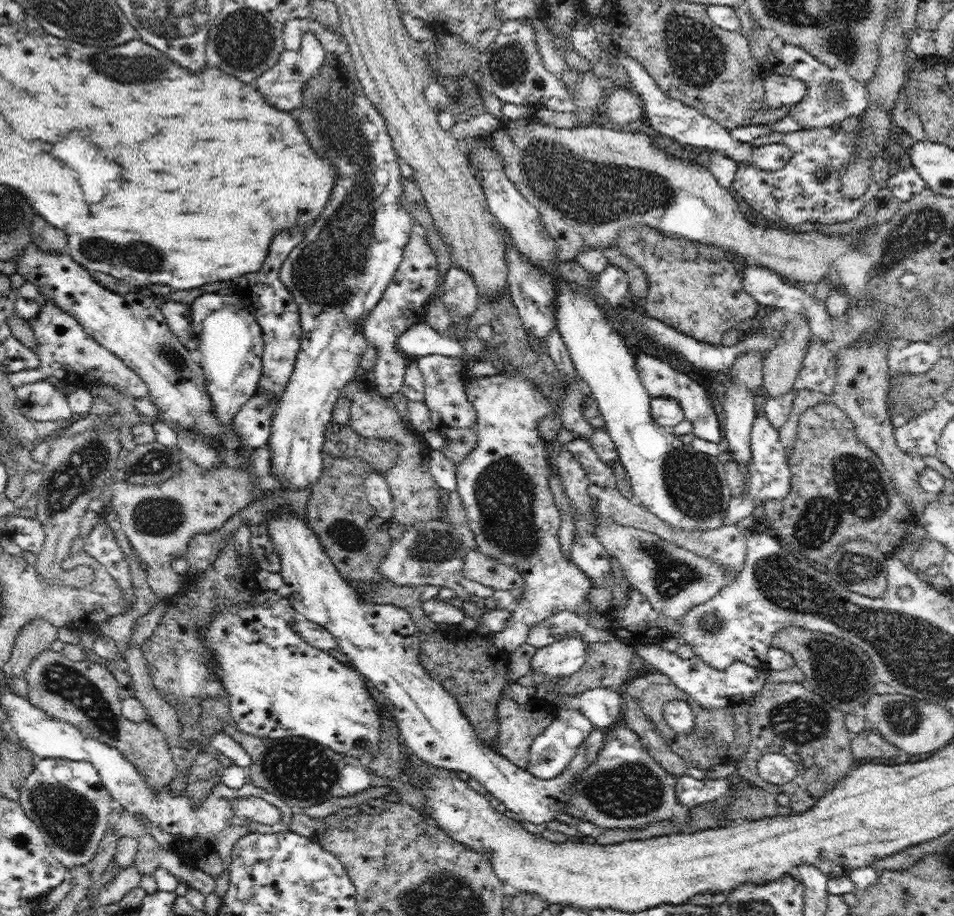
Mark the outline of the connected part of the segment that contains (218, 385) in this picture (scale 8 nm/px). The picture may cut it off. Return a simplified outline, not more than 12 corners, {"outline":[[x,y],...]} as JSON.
{"outline":[[237,294],[189,306],[213,413],[257,394],[262,329]]}

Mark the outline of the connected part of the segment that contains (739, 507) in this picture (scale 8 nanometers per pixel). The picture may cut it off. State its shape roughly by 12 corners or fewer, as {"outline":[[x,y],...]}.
{"outline":[[764,412],[751,432],[744,494],[723,518],[736,525],[766,499],[782,500],[792,473],[778,429]]}

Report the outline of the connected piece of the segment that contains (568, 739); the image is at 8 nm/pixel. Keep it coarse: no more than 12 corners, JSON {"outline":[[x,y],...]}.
{"outline":[[558,708],[530,746],[526,771],[550,780],[596,728],[580,709]]}

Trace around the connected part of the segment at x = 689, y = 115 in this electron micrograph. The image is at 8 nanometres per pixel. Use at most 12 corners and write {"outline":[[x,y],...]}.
{"outline":[[619,52],[644,119],[681,145],[703,146],[762,170],[791,159],[786,144],[751,146],[713,118],[666,96]]}

